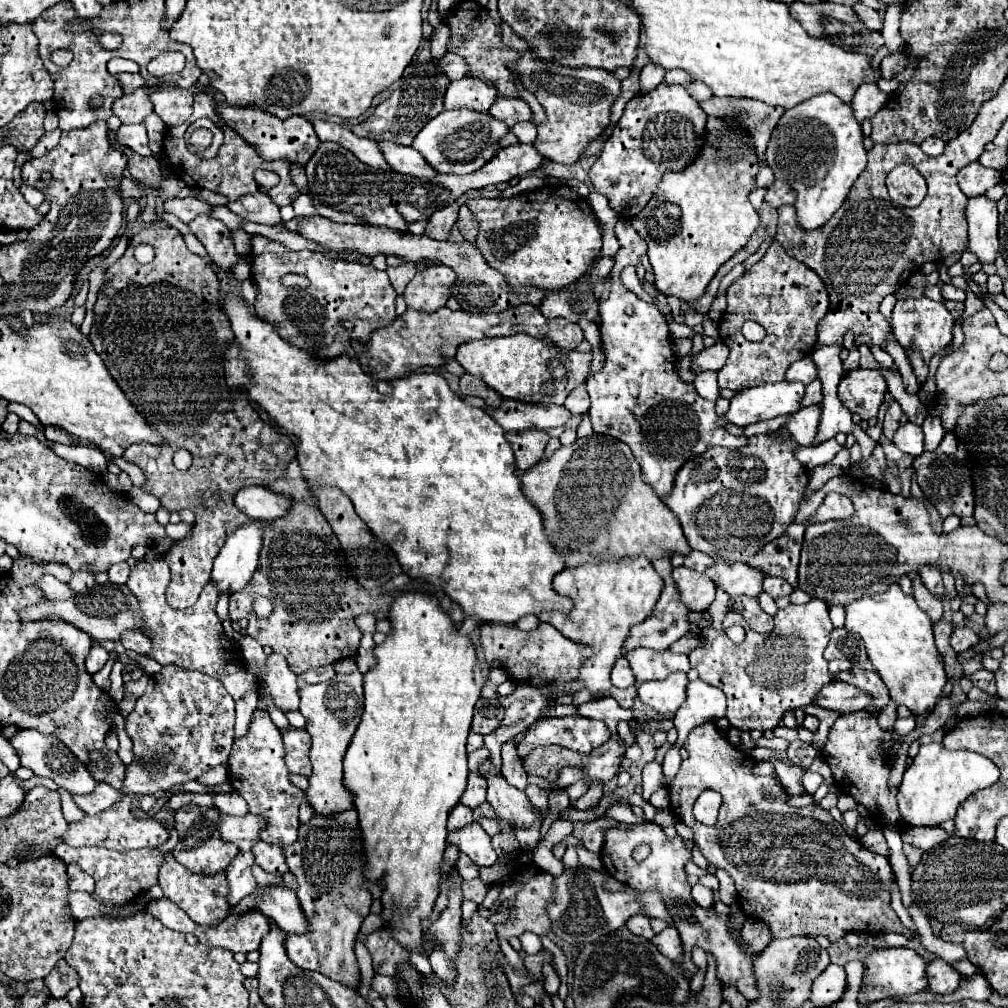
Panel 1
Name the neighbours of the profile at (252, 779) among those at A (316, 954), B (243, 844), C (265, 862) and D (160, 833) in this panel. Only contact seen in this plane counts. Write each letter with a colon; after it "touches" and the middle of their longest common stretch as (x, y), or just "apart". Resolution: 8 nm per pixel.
A: touches (295, 839)
B: touches (260, 816)
C: touches (271, 843)
D: apart

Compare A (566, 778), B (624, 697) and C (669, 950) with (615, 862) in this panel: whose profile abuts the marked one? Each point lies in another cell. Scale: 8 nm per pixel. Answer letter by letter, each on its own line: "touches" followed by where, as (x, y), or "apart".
A: apart
B: apart
C: touches (681, 940)

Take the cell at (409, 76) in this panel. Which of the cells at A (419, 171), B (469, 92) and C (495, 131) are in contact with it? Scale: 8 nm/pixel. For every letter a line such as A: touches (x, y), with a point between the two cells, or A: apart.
A: touches (395, 143)
B: touches (444, 95)
C: touches (425, 125)

